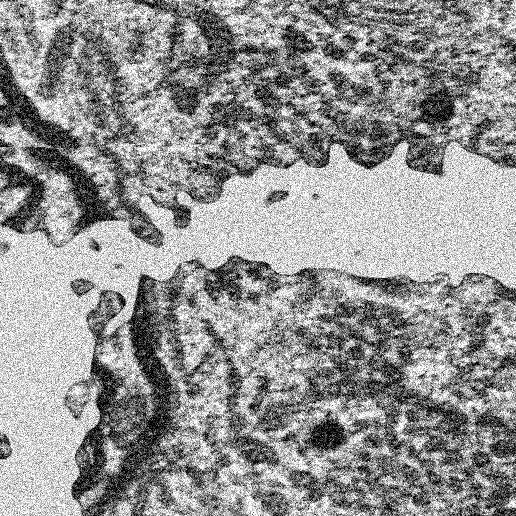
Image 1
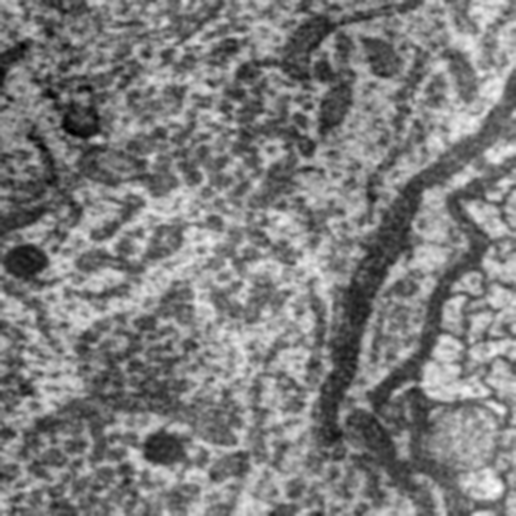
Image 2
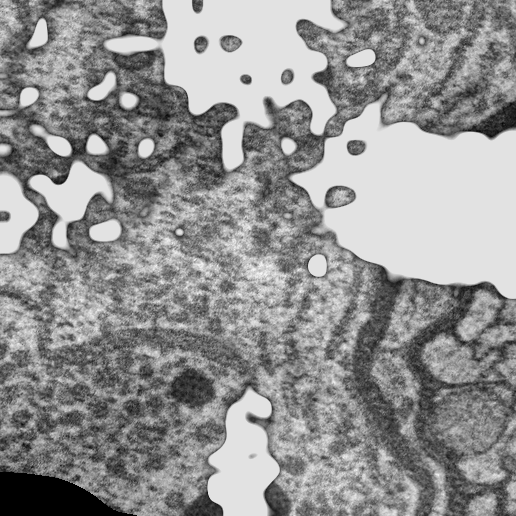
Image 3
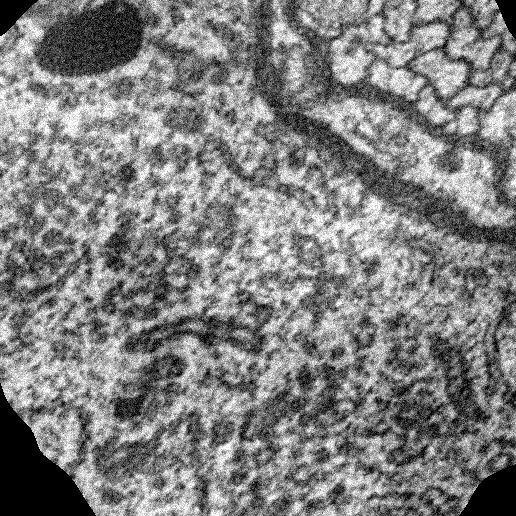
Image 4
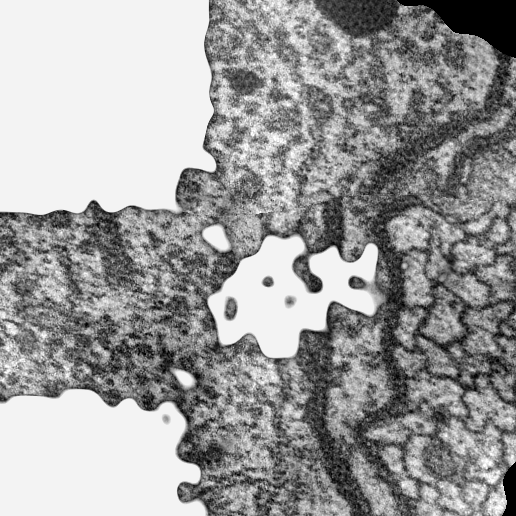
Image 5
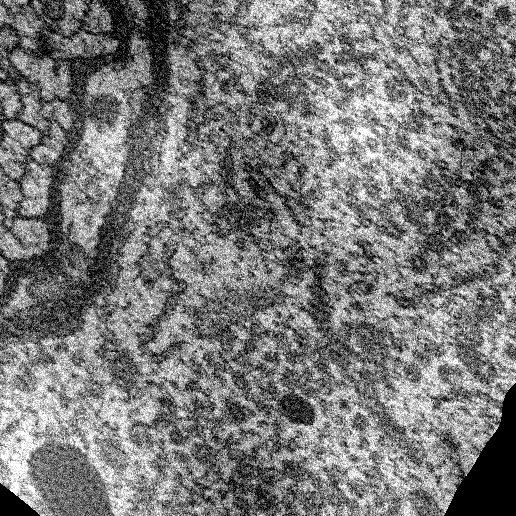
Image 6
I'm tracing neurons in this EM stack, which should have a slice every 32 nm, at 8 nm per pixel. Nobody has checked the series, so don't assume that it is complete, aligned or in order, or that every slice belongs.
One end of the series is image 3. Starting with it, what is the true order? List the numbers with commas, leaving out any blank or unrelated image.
3, 2, 1, 5, 4, 6

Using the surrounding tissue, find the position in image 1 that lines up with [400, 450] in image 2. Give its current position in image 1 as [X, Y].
[113, 463]

